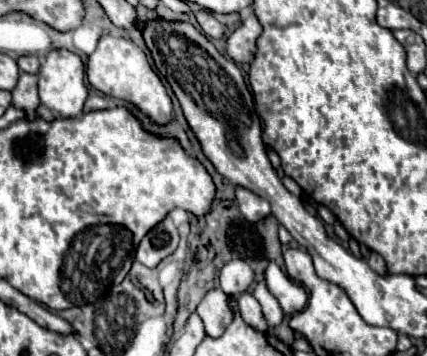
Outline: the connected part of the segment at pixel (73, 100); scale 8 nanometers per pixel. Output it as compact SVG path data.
M54 49L48 53L46 63L40 67L38 73L38 89L40 89L40 101L48 109L52 109L60 117L78 117L82 115L88 89L84 83L84 63L76 53L70 53L68 49Z

